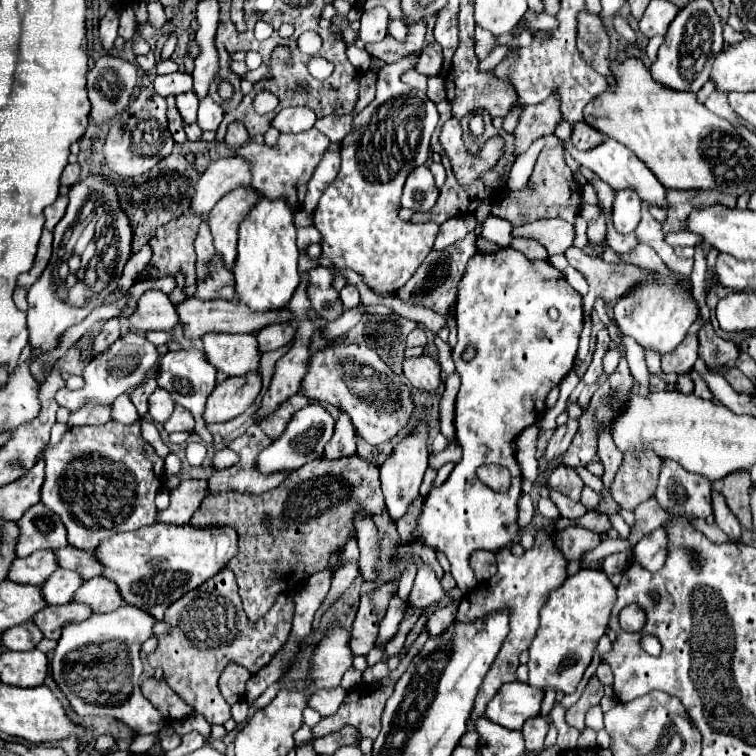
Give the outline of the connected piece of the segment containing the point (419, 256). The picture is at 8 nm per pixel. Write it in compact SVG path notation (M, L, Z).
M409 56L395 64L385 64L379 70L375 100L353 118L353 130L341 142L339 174L323 190L323 196L313 212L313 224L323 238L321 258L331 260L337 268L355 270L359 276L363 276L365 284L375 292L395 292L397 288L401 288L413 276L413 272L419 268L425 256L433 250L433 242L439 230L439 224L435 222L413 224L413 222L403 222L399 218L399 208L401 208L399 196L403 184L415 166L425 164L429 156L429 140L439 122L437 108L425 96L425 92L419 92L399 80L405 70L413 68L413 64L415 58Z

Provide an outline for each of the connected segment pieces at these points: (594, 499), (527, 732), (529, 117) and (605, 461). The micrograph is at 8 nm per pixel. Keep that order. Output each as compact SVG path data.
M583 486L583 492L581 492L581 502L587 506L587 510L593 510L599 502L599 494L595 490L591 490L589 486Z
M537 716L537 718L531 718L529 722L525 722L521 732L523 732L525 746L529 752L537 752L543 748L547 730L549 730L549 726L547 726L547 720L543 716Z
M549 96L547 100L539 102L535 106L525 106L525 110L519 118L519 124L513 132L517 154L525 152L527 146L530 146L535 138L555 132L557 122L563 120L559 102L561 100L557 96Z
M605 432L605 434L599 434L599 436L601 436L599 438L599 460L601 460L603 468L605 468L601 480L603 480L605 488L609 488L611 480L615 478L615 472L617 472L617 468L621 464L621 450L615 446L611 434Z

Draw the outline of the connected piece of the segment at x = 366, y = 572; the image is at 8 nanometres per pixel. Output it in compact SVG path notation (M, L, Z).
M357 518L355 520L355 528L357 528L357 542L359 542L359 550L361 550L361 558L359 558L359 568L361 568L361 576L363 580L373 580L373 564L375 564L375 548L377 548L377 528L369 518Z

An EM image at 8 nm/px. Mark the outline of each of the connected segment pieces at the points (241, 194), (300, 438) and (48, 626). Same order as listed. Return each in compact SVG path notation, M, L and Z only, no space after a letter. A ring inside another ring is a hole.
M237 188L229 192L217 206L205 216L209 222L209 230L213 236L215 252L221 256L223 266L231 272L233 262L237 258L237 228L239 222L247 216L251 206L257 200L257 190L255 188Z
M307 404L305 408L297 410L297 414L293 414L285 432L257 456L257 468L263 474L273 474L273 472L281 472L281 470L297 470L303 464L307 464L323 454L323 448L331 440L333 430L335 430L335 420L331 418L331 414L325 408L321 404Z
M69 602L69 604L63 604L63 606L47 606L47 608L43 608L41 612L35 614L33 622L41 628L45 638L59 640L61 630L65 628L65 624L83 622L89 616L91 616L89 606L81 606L81 602Z

